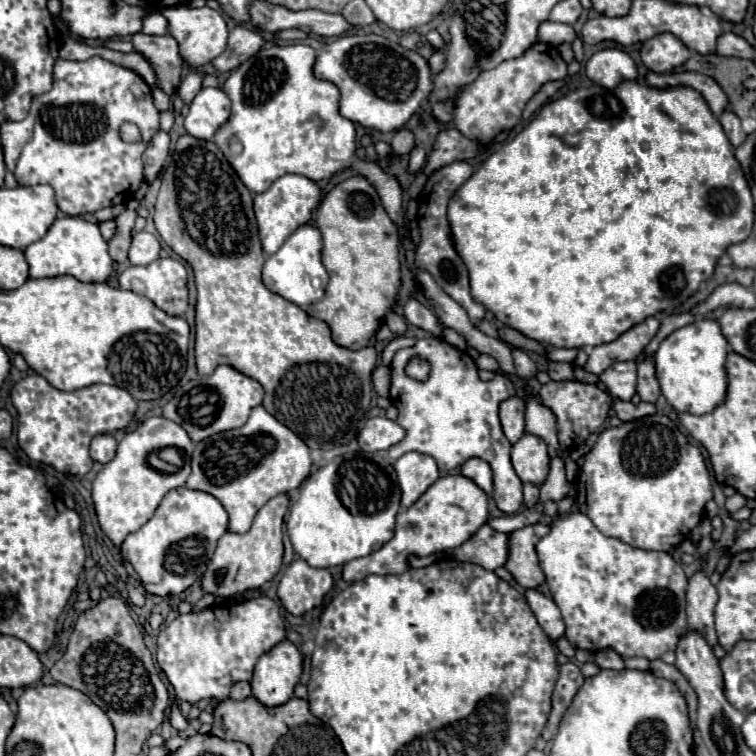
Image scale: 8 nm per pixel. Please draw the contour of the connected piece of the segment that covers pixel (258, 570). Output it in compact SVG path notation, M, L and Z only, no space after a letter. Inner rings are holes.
M276 495L272 497L254 517L254 523L248 533L226 533L216 547L214 557L208 563L208 569L202 577L202 591L230 599L234 595L242 595L244 591L258 589L260 585L268 583L278 569L282 567L282 525L284 525L284 515L288 511L288 497L286 495Z

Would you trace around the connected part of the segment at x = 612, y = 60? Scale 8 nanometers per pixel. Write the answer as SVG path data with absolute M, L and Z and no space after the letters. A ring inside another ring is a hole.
M610 47L610 49L596 51L588 59L586 75L588 75L588 79L592 79L598 85L602 85L606 89L614 89L620 81L636 79L638 71L636 71L632 57L626 51Z

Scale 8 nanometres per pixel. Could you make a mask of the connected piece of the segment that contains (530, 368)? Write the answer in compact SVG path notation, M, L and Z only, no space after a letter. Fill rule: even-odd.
M514 349L514 365L516 365L516 373L520 379L532 379L536 377L536 363L522 351L522 349Z

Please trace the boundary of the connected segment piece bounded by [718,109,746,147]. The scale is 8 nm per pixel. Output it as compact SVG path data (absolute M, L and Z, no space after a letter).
M728 109L722 111L722 115L718 115L718 121L722 123L732 147L738 147L746 139L746 133L740 127L740 119L732 111L728 111Z

